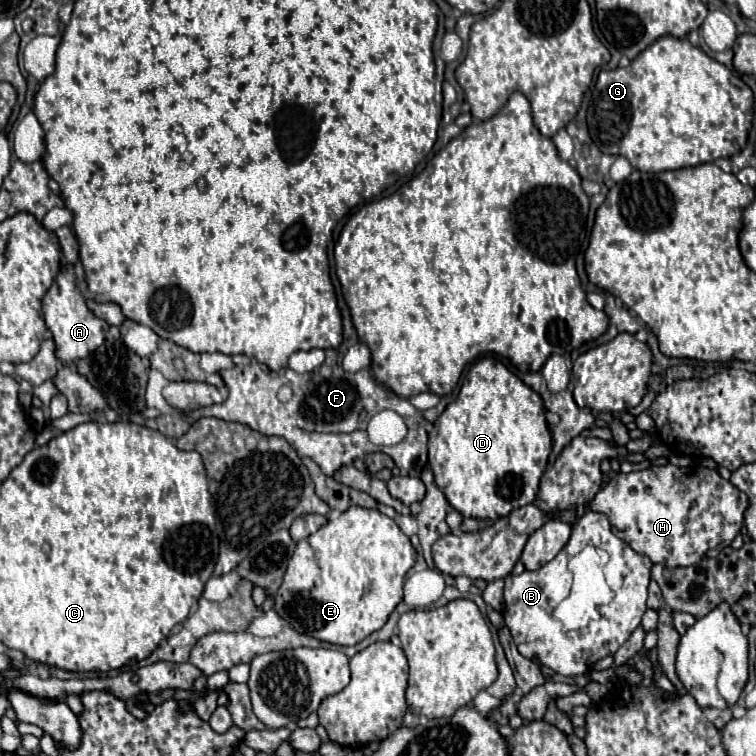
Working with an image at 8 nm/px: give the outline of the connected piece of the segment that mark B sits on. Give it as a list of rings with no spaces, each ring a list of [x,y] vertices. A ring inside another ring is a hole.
[[[588,511],[572,525],[572,537],[564,545],[564,549],[538,571],[524,571],[522,575],[508,575],[504,585],[504,623],[510,627],[514,643],[518,651],[534,661],[536,665],[546,665],[560,675],[586,675],[594,663],[608,653],[614,653],[632,631],[640,625],[640,619],[646,611],[648,597],[648,581],[650,581],[650,565],[646,559],[636,553],[624,539],[616,537],[610,529],[608,515]],[[594,545],[598,549],[608,551],[610,561],[602,567],[604,579],[612,589],[614,597],[610,603],[598,607],[600,619],[588,621],[584,629],[564,631],[564,623],[556,619],[556,603],[568,595],[568,569],[566,563],[580,547]]]

